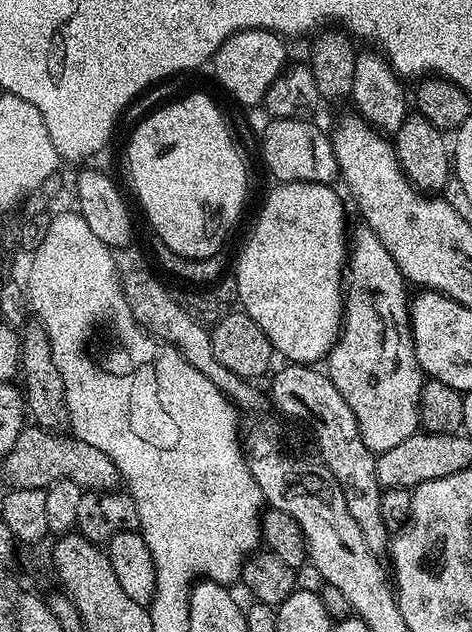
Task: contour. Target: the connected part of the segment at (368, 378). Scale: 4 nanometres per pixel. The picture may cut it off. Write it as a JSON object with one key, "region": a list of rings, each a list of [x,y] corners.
{"region":[[[371,228],[353,229],[348,248],[342,331],[330,349],[328,375],[336,390],[344,394],[344,402],[352,406],[364,446],[377,454],[392,450],[392,446],[419,431],[418,403],[424,373],[416,358],[414,331],[410,329],[412,304],[408,296],[406,300],[406,277]]]}

